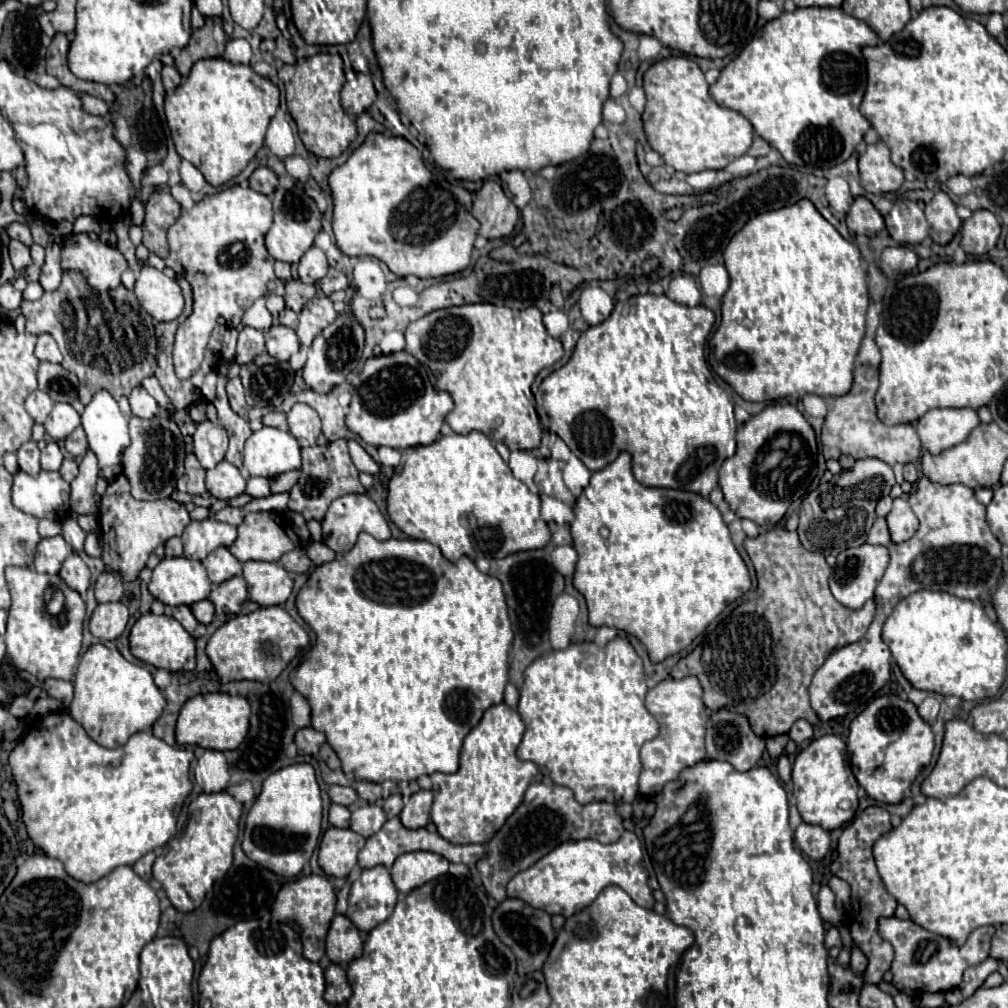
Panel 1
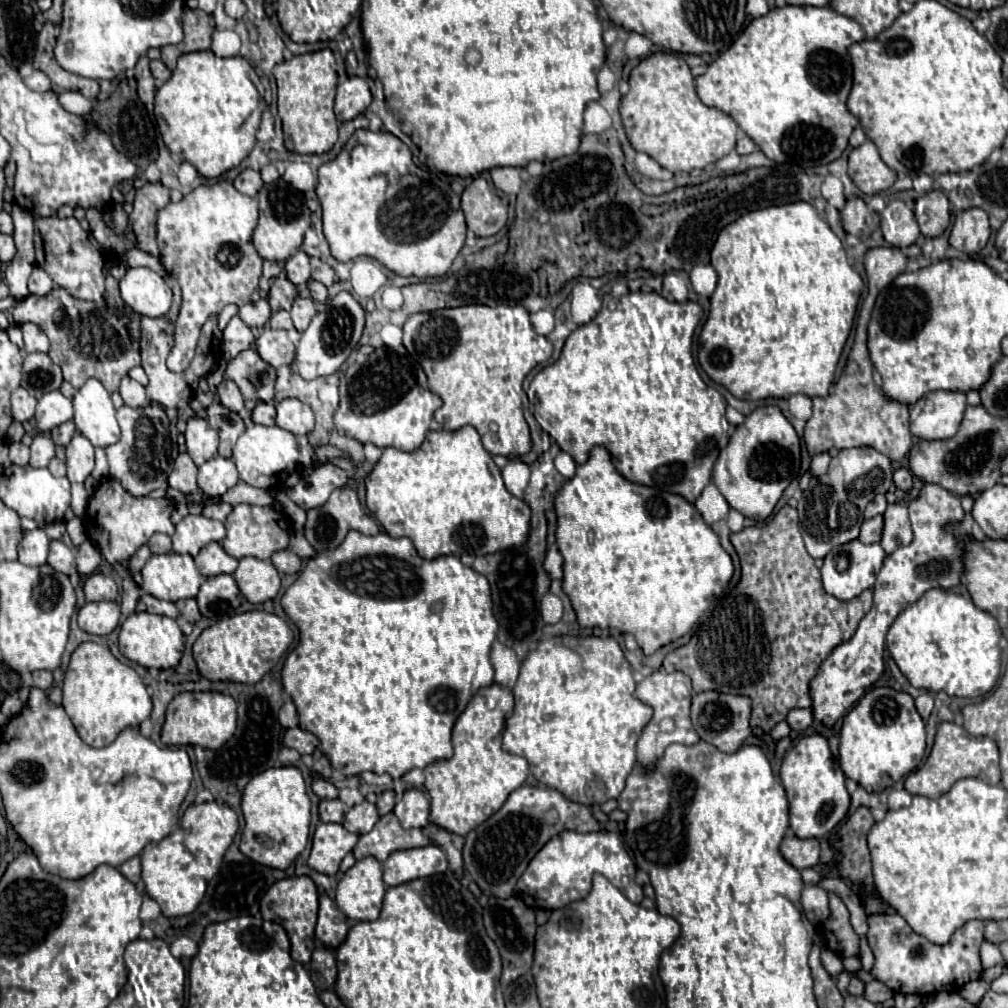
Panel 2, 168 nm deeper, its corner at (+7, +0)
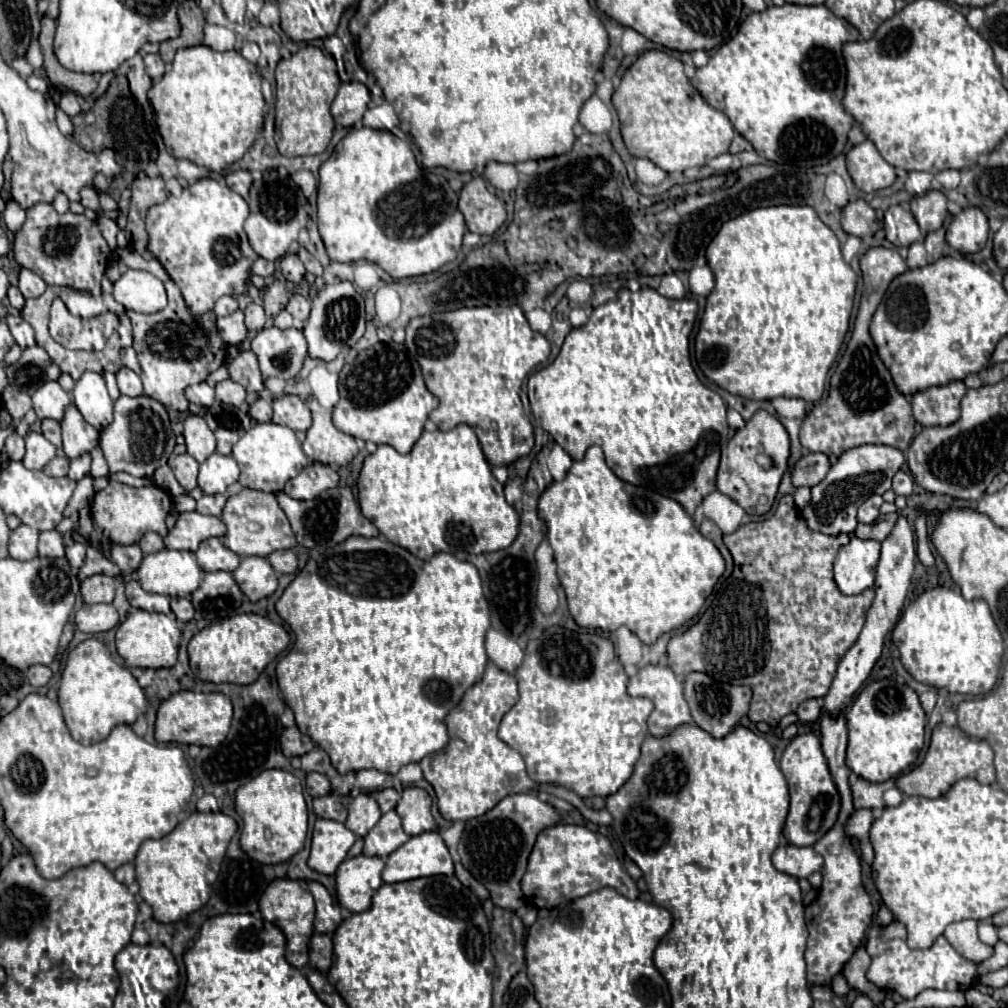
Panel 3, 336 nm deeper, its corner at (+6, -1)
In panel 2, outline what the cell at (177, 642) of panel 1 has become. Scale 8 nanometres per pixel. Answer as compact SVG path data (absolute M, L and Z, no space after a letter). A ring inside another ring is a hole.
M135 612L121 624L119 650L125 658L129 658L145 668L163 670L163 668L173 668L179 664L183 650L185 650L185 642L183 642L183 632L179 630L179 626L173 618L149 614L149 612Z

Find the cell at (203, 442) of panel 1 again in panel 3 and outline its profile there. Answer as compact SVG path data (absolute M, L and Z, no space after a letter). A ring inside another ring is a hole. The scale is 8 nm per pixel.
M188 415L184 421L184 439L188 453L198 461L204 463L216 451L216 439L206 421L200 415Z

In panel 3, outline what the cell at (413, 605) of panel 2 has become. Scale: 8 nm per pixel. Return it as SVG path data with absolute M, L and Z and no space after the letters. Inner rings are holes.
M350 537L334 545L318 559L308 559L306 567L296 575L296 579L284 589L282 597L276 601L276 613L290 625L296 635L294 647L276 665L278 687L284 695L286 705L294 711L298 729L304 735L310 735L310 739L314 739L314 743L330 755L332 765L342 775L360 769L378 769L382 773L394 775L402 765L416 763L422 757L444 749L448 743L444 717L458 705L464 691L482 679L488 663L484 637L490 629L490 611L488 601L482 593L482 581L478 569L470 561L460 561L452 553L436 553L430 561L420 561L410 551L390 541L382 541L380 537Z

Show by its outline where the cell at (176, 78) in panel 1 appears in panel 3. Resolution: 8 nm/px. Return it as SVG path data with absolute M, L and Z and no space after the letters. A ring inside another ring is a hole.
M144 55L144 65L146 65L146 73L152 77L152 81L158 81L166 71L166 65L160 59L160 55Z

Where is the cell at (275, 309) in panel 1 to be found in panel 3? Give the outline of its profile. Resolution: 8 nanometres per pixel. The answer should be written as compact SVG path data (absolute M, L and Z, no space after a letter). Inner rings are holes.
M250 303L244 313L246 313L244 323L246 323L248 331L260 331L266 325L266 313L264 313L264 309L260 305Z

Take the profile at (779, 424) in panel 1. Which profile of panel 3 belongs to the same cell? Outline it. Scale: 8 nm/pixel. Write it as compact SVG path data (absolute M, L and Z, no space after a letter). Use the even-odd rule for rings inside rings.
M756 411L744 429L736 431L730 443L721 451L716 475L716 487L730 495L746 513L764 515L770 511L780 479L788 467L790 437L782 423L768 411Z

